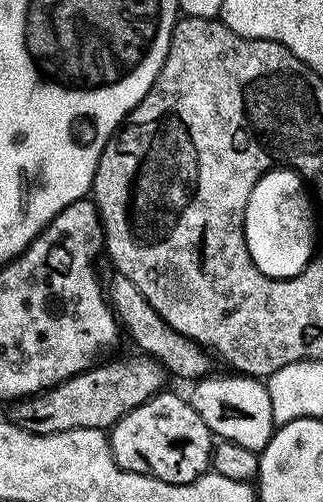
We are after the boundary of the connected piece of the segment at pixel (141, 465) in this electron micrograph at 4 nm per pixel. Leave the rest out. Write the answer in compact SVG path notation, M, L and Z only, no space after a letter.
M168 390L129 410L109 430L111 453L127 472L155 476L161 482L188 484L211 468L213 437L209 426L197 414L190 399L174 396Z

